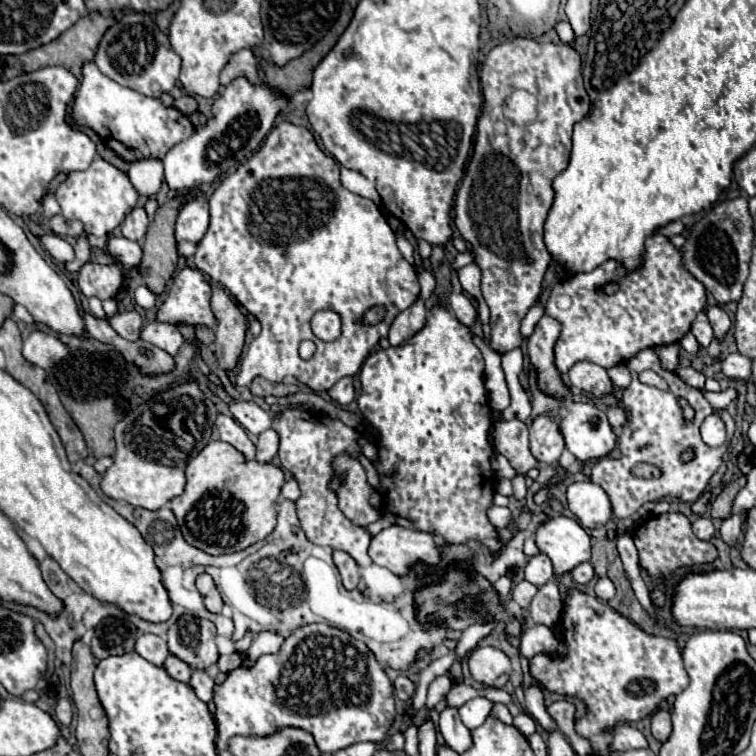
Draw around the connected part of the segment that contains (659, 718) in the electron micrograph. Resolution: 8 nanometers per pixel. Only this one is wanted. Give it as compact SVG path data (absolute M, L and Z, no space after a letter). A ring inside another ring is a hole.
M657 709L651 717L651 733L657 741L665 741L671 733L671 711L669 709Z

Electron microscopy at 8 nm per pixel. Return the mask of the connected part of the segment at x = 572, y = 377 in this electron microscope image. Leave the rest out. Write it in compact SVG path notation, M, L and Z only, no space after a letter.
M591 361L575 363L569 371L569 381L573 387L577 387L589 395L595 395L595 397L601 397L601 395L607 395L613 391L613 381L607 375L607 369L601 365L595 365Z

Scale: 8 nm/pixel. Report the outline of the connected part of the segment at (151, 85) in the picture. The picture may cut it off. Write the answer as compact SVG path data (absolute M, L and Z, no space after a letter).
M127 13L111 25L103 33L93 61L109 79L149 97L159 97L163 91L171 91L181 69L179 55L171 49L167 35L145 13Z

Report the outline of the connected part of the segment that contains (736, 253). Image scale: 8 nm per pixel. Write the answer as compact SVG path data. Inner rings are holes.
M747 197L727 199L715 205L701 221L691 227L687 243L683 247L685 267L707 287L719 305L739 301L743 295L743 283L749 275L749 259L753 249L753 217L749 213ZM735 221L743 223L743 229L735 229Z

